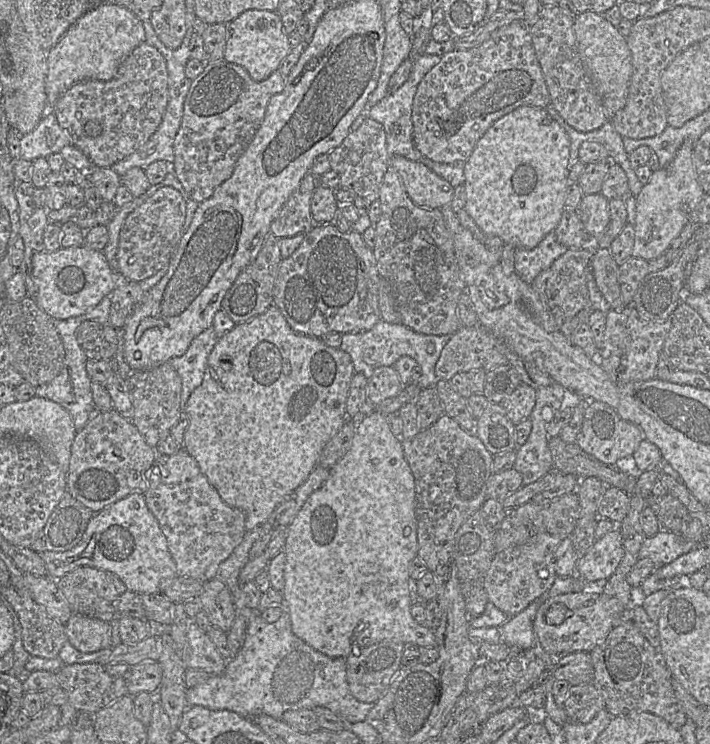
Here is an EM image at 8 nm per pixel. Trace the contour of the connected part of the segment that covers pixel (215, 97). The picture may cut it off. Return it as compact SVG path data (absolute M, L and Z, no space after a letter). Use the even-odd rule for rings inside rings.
M222 59L206 63L203 72L192 81L184 102L182 123L174 140L174 162L171 165L171 170L192 200L202 203L232 176L236 162L250 145L264 120L271 97L284 90L286 78L276 70L267 79L256 82L244 67Z

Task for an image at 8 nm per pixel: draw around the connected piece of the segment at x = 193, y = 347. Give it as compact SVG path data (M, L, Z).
M211 326L192 340L185 354L168 360L167 363L173 367L182 381L181 411L185 410L191 393L201 385L208 357L217 340L218 338Z

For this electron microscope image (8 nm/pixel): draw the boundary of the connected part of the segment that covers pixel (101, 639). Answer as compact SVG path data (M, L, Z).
M74 613L64 626L68 642L80 652L92 653L111 648L109 622Z

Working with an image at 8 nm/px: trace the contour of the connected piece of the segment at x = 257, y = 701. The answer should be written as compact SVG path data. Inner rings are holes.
M259 527L247 531L240 544L223 561L217 578L225 583L236 608L236 616L245 617L245 640L234 658L227 661L220 675L211 675L205 682L186 689L189 706L204 706L210 710L229 710L253 719L260 714L281 719L284 712L297 709L313 709L317 706L331 710L343 722L356 723L366 720L374 703L358 701L349 691L346 678L346 658L331 658L313 649L298 638L291 629L288 611L283 607L280 618L274 623L263 620L258 611L242 601L242 585L239 574L250 559L250 550L259 538Z

